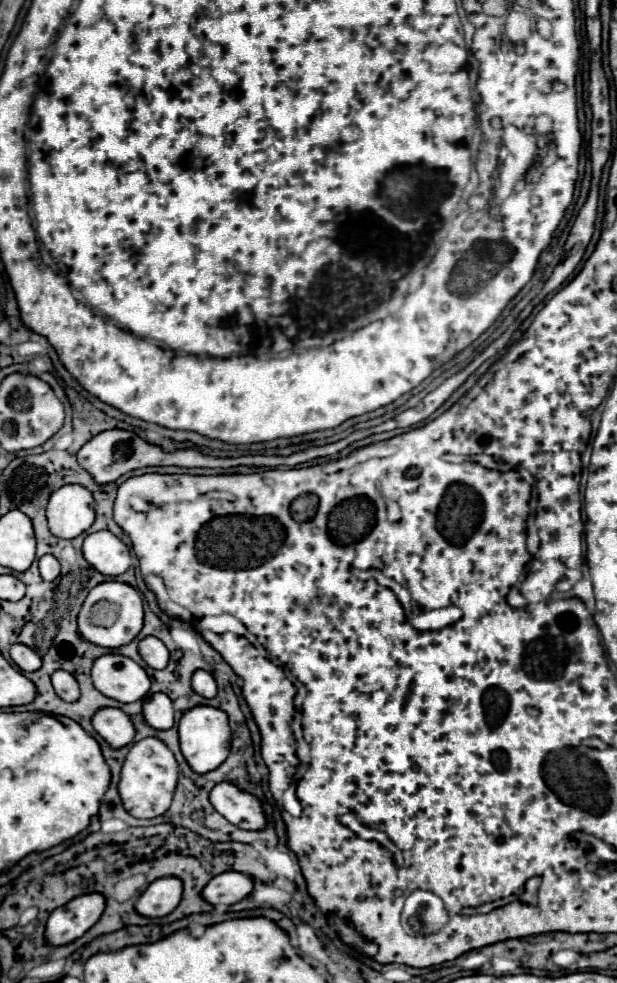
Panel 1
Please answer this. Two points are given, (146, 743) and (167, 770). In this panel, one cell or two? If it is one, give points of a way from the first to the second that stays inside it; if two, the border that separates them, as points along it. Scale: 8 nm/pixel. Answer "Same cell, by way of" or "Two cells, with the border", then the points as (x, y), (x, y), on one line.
Same cell, by way of (159, 749)

